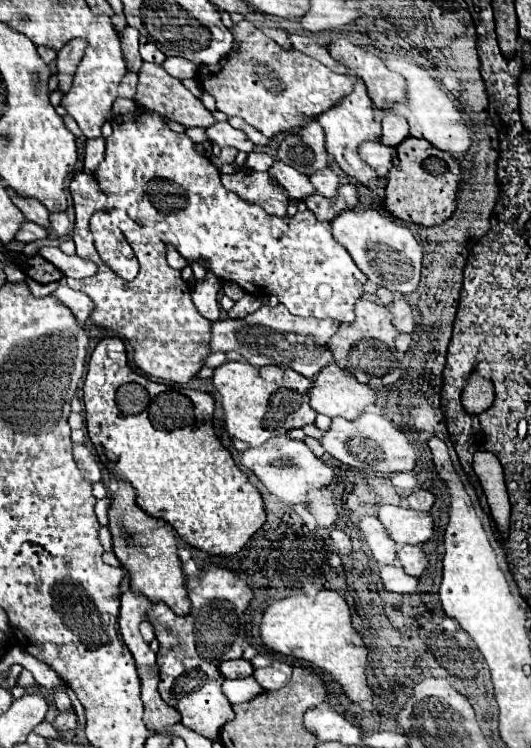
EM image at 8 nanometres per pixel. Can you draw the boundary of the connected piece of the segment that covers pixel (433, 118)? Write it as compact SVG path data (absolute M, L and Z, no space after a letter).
M401 57L401 63L395 59L387 59L387 65L393 71L401 71L401 75L407 79L407 95L409 95L409 101L393 105L391 113L399 113L399 115L407 117L413 137L425 139L441 151L467 153L473 145L473 131L471 131L471 123L467 123L459 103L439 87L439 83L429 75L427 69L423 69L415 63L409 63L403 57Z

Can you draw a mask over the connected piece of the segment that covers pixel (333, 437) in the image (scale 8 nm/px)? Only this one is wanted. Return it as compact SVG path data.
M365 411L359 419L347 421L343 417L335 417L329 431L323 433L321 445L325 451L339 459L341 463L363 469L363 471L375 471L375 473L399 473L399 471L413 471L417 455L413 451L413 445L407 441L405 433L401 433L391 421L387 421L383 415Z

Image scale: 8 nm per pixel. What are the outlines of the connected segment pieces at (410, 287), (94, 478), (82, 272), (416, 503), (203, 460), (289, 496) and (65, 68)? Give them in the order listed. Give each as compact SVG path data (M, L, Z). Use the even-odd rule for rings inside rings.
M355 209L341 213L335 221L331 221L331 227L335 239L351 253L353 261L359 269L363 269L369 281L401 295L409 295L417 289L423 251L413 233L395 217L373 209L361 209L361 213Z
M73 445L73 455L75 455L75 461L77 461L77 467L81 469L81 475L83 475L89 483L101 481L99 461L95 459L95 455L93 455L85 445Z
M41 247L39 255L43 255L57 269L61 269L65 277L81 279L81 277L91 277L97 273L97 265L93 261L85 261L77 255L65 255L59 247Z
M419 489L419 491L411 493L411 495L407 495L407 503L409 503L409 507L413 507L417 511L429 511L433 507L433 503L435 503L435 495L431 491Z
M107 337L99 341L95 347L83 385L89 439L93 441L99 459L117 477L127 479L137 489L137 503L141 505L143 511L147 511L157 519L167 521L185 543L213 555L239 553L245 547L245 543L251 539L251 535L263 527L265 507L261 493L249 483L247 475L235 465L229 449L225 449L219 437L215 435L211 421L211 415L215 411L215 399L203 391L195 391L187 387L183 387L181 391L177 385L165 385L153 381L151 399L167 393L167 403L151 403L145 409L145 413L139 415L121 415L121 411L115 405L115 393L121 387L121 383L141 383L147 389L149 379L137 375L129 367L125 345L121 345L121 339Z
M273 437L265 445L247 449L241 453L241 463L251 469L259 481L285 505L297 507L297 505L307 505L307 493L311 489L323 489L333 483L335 471L321 459L317 459L311 449L303 441L295 441L291 437Z
M73 39L69 41L57 55L57 75L59 75L59 89L67 91L73 83L73 75L77 71L77 65L83 57L85 51L85 41Z

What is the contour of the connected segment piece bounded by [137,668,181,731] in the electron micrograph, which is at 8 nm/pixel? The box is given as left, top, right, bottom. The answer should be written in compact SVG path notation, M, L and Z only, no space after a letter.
M138 668L137 672L141 681L141 699L145 705L145 715L143 715L145 725L151 731L159 731L167 725L181 721L181 715L177 713L177 709L173 709L171 705L165 705L165 701L161 699L161 695L157 691L158 674L144 668Z

